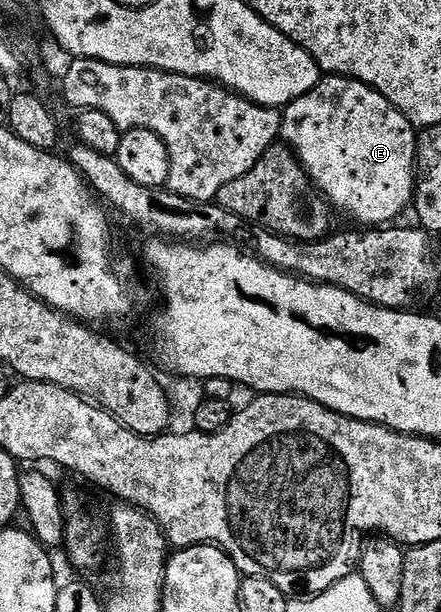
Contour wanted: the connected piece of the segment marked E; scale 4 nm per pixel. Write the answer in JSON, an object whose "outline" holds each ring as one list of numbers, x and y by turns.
{"outline":[[325,75,324,88,318,88,313,83,308,91,302,96,297,96,295,100,289,100,283,105,282,113,284,119,278,124,279,129,287,129,288,136,292,136,292,141,287,145,291,148,296,159,300,161,304,171,307,172,313,185,318,189,319,195,323,197,329,205,332,204,336,208,341,208,344,212,349,212,356,220,380,220,376,222,392,222,396,215,403,210,404,207,411,205,414,200,414,136,408,133,410,129,409,120,400,113,391,102,382,94,378,94,370,86,366,86,357,80,350,80,347,76]]}

